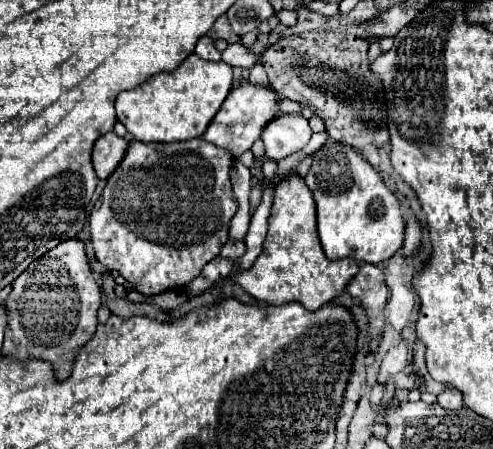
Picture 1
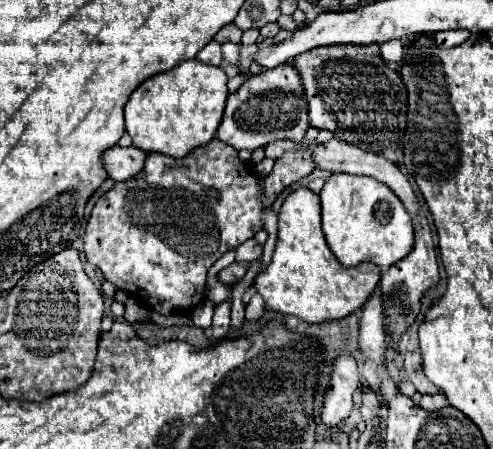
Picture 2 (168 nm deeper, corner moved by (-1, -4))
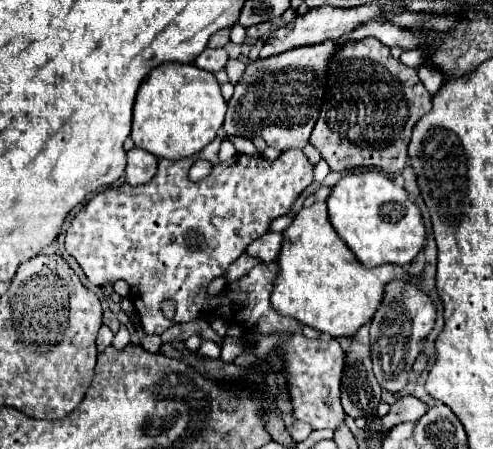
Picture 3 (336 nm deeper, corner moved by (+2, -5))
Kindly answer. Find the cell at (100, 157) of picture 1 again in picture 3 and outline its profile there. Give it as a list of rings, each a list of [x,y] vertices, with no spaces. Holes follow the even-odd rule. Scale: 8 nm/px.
[[[133,147],[127,151],[127,167],[125,167],[125,179],[129,185],[143,185],[147,183],[155,171],[157,171],[157,157],[149,155],[147,151]]]

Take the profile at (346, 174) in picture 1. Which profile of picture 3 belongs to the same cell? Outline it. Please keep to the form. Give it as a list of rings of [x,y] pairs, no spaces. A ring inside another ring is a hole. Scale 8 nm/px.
[[[365,171],[341,177],[331,189],[327,211],[335,233],[365,267],[383,263],[409,265],[425,245],[423,217],[413,197],[383,173]]]

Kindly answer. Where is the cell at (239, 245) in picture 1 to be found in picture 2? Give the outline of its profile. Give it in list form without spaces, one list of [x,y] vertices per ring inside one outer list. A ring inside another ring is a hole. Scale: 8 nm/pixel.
[[[250,238],[248,242],[244,242],[242,246],[236,248],[236,260],[244,260],[244,262],[254,262],[254,260],[260,260],[262,258],[262,246]]]

